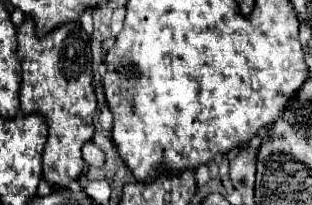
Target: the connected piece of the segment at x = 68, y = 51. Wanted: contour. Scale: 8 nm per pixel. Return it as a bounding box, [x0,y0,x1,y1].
[17,17,97,187]

